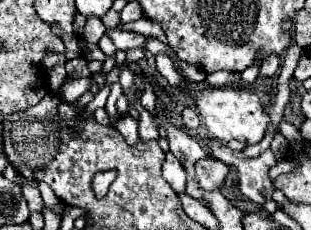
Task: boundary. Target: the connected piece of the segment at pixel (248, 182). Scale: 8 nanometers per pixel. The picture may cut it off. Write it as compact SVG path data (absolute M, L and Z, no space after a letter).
M211 139L209 145L211 145L213 157L217 157L219 161L223 161L223 163L227 163L231 167L237 167L237 173L239 173L239 179L241 179L239 189L247 199L251 199L251 201L255 201L259 205L263 205L265 201L271 199L273 183L269 179L269 169L273 165L277 165L277 157L275 157L275 153L271 149L263 151L261 157L257 157L257 159L249 159L245 155L235 155L221 141Z

